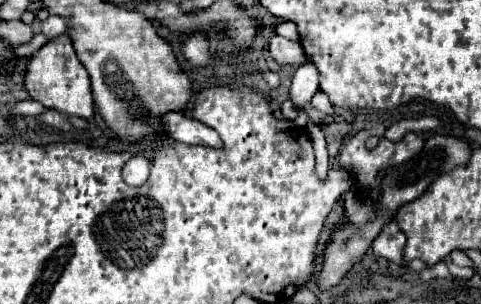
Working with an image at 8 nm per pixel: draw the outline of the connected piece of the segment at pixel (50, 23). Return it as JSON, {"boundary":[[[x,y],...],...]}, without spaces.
{"boundary":[[[48,16],[44,22],[42,22],[42,32],[52,40],[60,34],[66,32],[66,26],[68,26],[68,20],[62,18],[62,16]]]}

